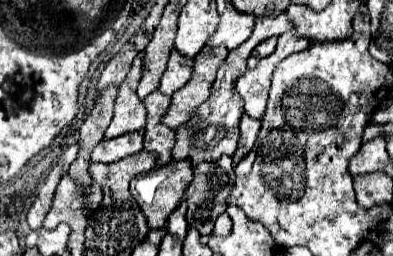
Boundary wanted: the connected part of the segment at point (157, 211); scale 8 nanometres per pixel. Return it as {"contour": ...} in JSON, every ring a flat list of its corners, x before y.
{"contour":[[170,161,132,181,132,197,146,215,150,229,162,229,192,181,190,161]]}

